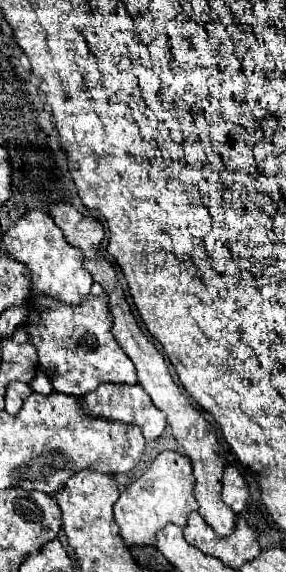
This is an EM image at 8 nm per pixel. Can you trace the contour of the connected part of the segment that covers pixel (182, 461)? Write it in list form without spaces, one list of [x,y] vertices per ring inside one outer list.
[[[161,452],[151,468],[135,480],[125,492],[119,494],[119,502],[115,502],[115,522],[121,528],[121,536],[127,546],[139,544],[149,546],[155,544],[155,534],[167,524],[179,524],[185,526],[187,516],[197,510],[197,502],[193,496],[193,466],[191,460],[181,452]]]

